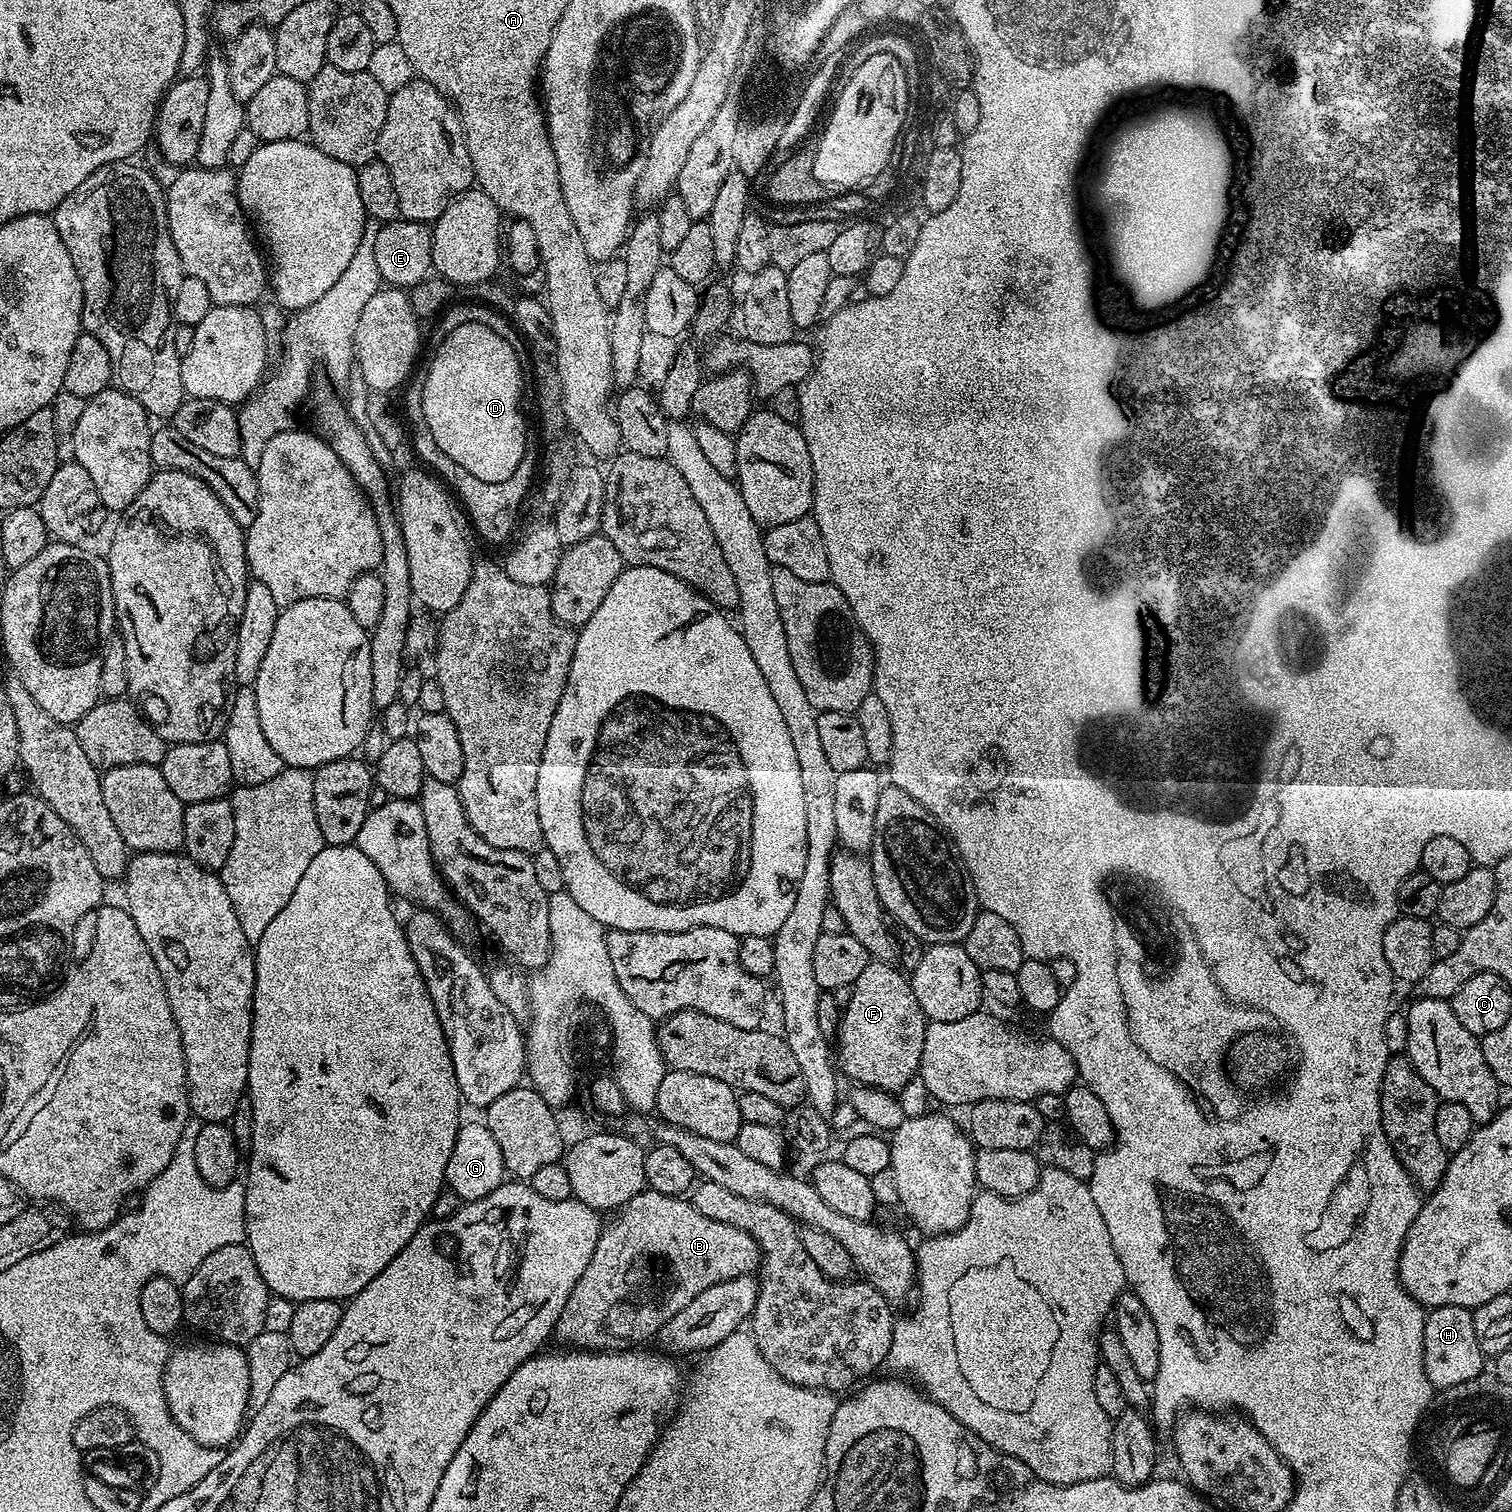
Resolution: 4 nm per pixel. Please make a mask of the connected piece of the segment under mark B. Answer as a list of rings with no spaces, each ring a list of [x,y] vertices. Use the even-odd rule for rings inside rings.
[[[645,1190],[634,1198],[630,1198],[630,1202],[619,1209],[615,1216],[616,1221],[609,1228],[607,1225],[601,1231],[598,1246],[594,1246],[594,1258],[590,1258],[585,1272],[582,1273],[582,1278],[578,1278],[574,1290],[570,1290],[570,1298],[566,1298],[566,1306],[556,1323],[555,1339],[560,1339],[564,1343],[561,1345],[567,1346],[569,1349],[589,1352],[623,1352],[635,1349],[637,1346],[643,1345],[640,1344],[643,1340],[648,1340],[651,1336],[653,1339],[659,1333],[660,1328],[666,1326],[666,1322],[670,1322],[670,1318],[674,1318],[674,1314],[678,1314],[678,1310],[682,1310],[689,1302],[694,1302],[694,1298],[698,1298],[698,1294],[702,1294],[702,1290],[710,1290],[710,1286],[714,1286],[718,1282],[726,1282],[730,1278],[753,1275],[760,1267],[760,1247],[758,1242],[754,1242],[754,1238],[750,1238],[750,1234],[746,1234],[746,1230],[738,1230],[738,1226],[730,1226],[726,1222],[714,1222],[714,1218],[706,1218],[706,1214],[698,1214],[696,1207],[687,1199]]]

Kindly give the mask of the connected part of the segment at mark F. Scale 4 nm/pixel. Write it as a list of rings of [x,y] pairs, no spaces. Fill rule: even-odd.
[[[872,960],[858,974],[852,988],[850,1004],[840,1013],[840,1028],[834,1037],[839,1071],[856,1080],[852,1082],[857,1085],[881,1088],[884,1094],[900,1094],[896,1092],[917,1079],[926,1027],[925,1014],[918,1006],[918,998],[914,998],[912,981],[895,963]]]

